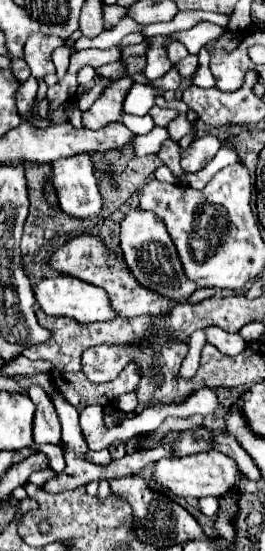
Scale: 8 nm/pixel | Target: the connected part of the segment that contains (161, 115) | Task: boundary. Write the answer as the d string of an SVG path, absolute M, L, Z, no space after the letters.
M152 106L150 112L148 112L152 118L154 118L154 124L156 126L168 126L168 122L172 118L176 118L176 110L170 110L170 108L160 108L160 106Z

